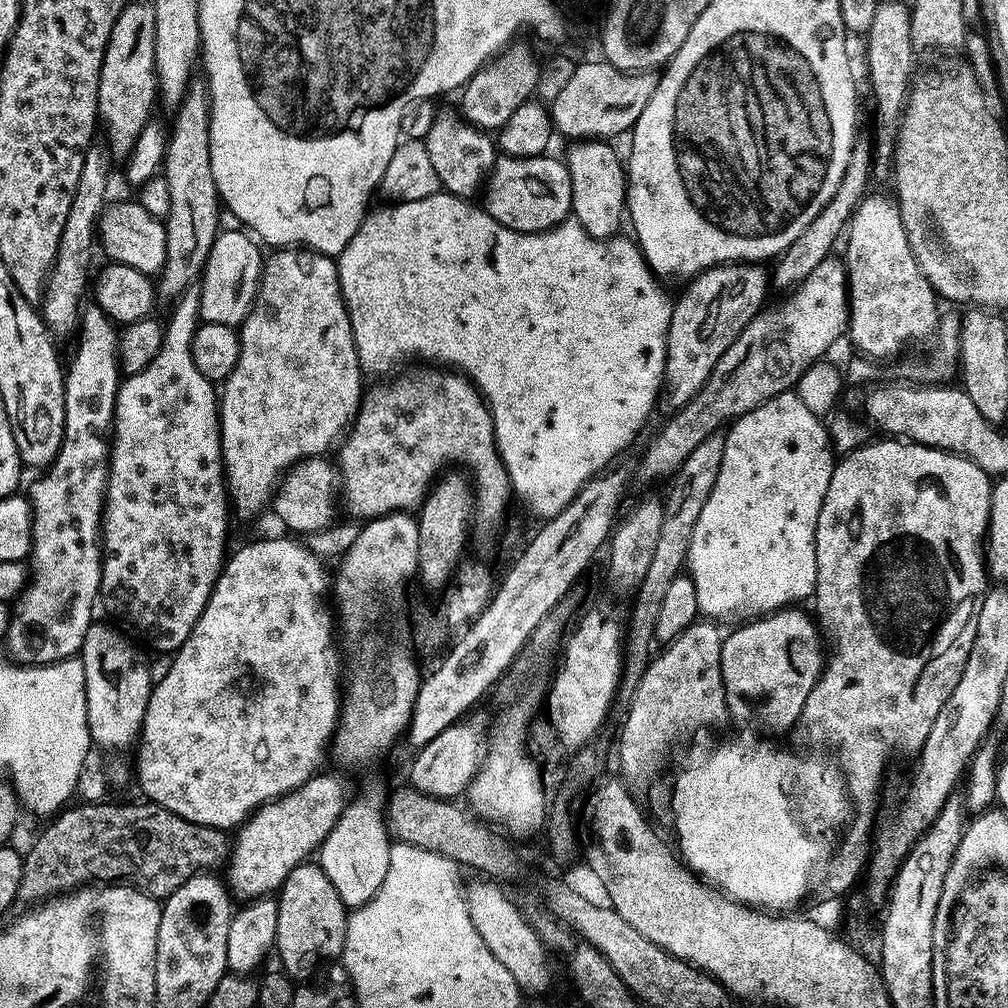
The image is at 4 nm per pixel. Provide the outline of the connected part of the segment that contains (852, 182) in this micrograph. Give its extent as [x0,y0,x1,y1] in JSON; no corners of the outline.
[770,142,872,290]

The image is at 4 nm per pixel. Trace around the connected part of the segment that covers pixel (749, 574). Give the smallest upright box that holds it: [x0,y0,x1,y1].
[686,390,834,622]

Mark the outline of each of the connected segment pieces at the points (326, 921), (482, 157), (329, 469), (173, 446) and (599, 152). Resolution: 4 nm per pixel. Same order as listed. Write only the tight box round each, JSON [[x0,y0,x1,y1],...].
[[275,863,348,982],[423,111,498,198],[272,456,340,534],[99,286,230,654],[566,138,626,240]]

